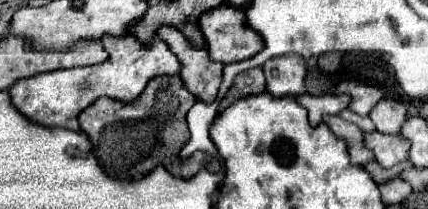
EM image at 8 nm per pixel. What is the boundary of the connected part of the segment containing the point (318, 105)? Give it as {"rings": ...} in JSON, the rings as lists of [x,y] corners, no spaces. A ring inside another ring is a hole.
{"rings":[[[303,93],[297,97],[297,103],[303,105],[309,111],[309,123],[311,125],[319,125],[323,115],[337,115],[341,109],[345,109],[349,105],[349,95],[309,95]]]}

